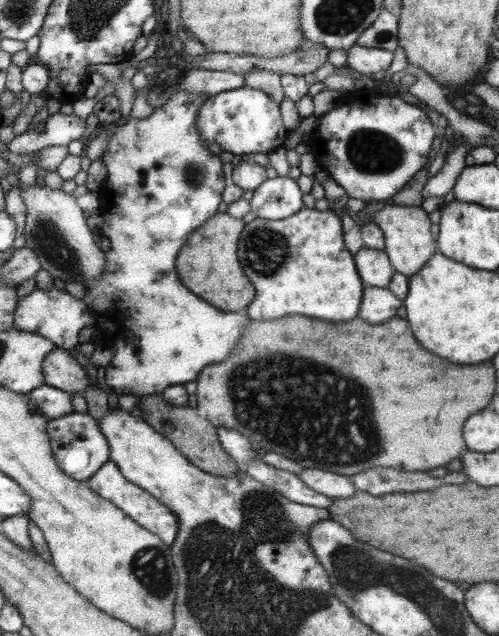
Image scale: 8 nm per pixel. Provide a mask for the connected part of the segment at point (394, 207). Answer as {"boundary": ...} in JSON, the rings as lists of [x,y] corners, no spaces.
{"boundary":[[[387,202],[380,211],[374,211],[374,217],[367,217],[365,213],[358,213],[355,219],[359,224],[376,223],[382,229],[385,237],[384,251],[390,256],[395,271],[408,277],[419,273],[424,265],[436,253],[436,241],[430,233],[430,219],[424,209],[420,207],[407,207]]]}

